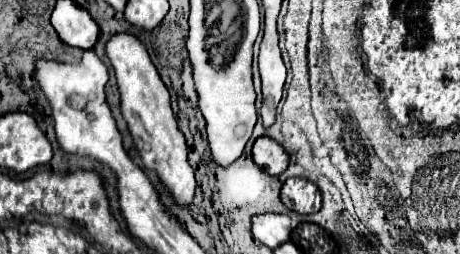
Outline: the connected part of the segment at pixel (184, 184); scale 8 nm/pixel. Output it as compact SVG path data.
M127 33L115 35L107 43L107 55L115 69L117 85L121 91L121 111L133 135L133 141L141 153L141 159L147 169L153 169L161 183L171 191L179 205L189 205L195 193L193 169L187 163L187 143L183 133L177 127L177 119L171 111L169 91L161 81L157 69L151 63L151 57L143 43Z

